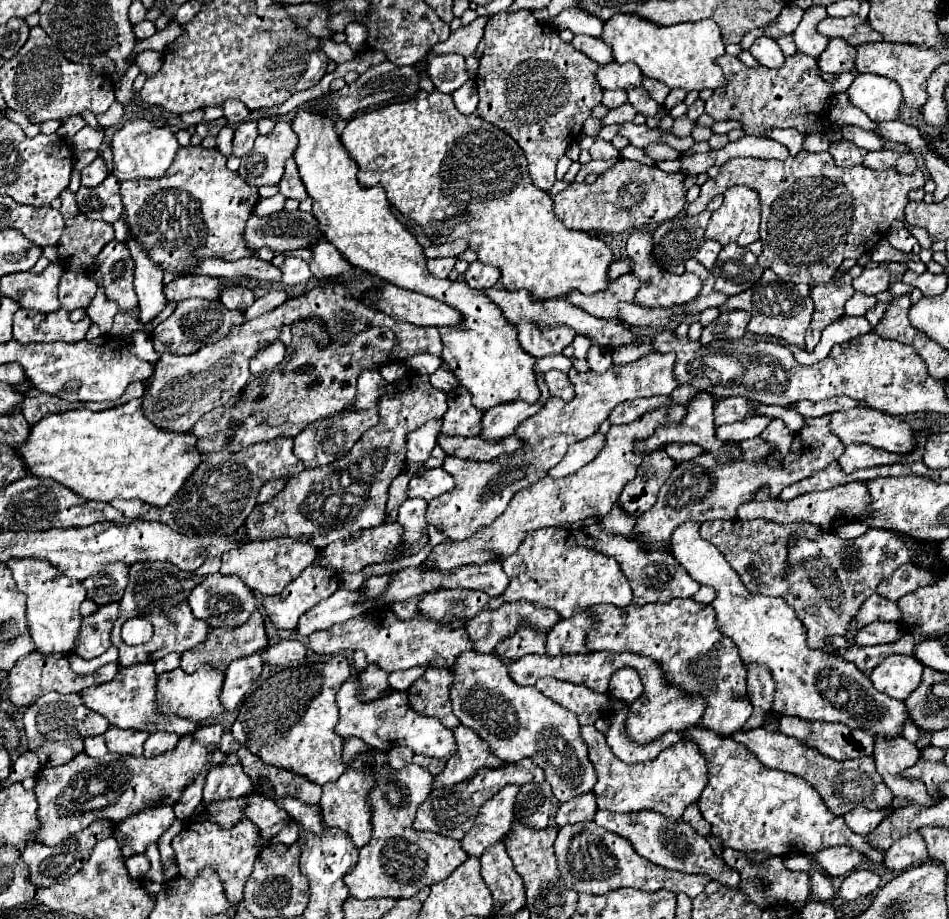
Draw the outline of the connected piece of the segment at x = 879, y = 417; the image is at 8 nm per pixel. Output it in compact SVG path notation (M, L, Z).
M862 406L842 410L842 412L832 412L828 416L830 416L830 424L828 424L830 430L840 438L844 446L852 442L864 442L864 444L870 444L874 448L882 448L888 452L910 452L910 448L914 446L914 430L900 416L874 412Z

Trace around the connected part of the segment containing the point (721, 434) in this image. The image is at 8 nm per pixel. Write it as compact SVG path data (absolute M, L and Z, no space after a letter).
M748 416L742 422L734 422L734 424L722 424L716 430L716 436L720 440L728 440L728 442L742 442L742 440L750 440L756 438L764 432L764 428L770 424L768 416Z

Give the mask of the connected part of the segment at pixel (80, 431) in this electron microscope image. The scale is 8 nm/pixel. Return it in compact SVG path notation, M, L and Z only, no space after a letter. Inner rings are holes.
M138 398L118 408L102 412L68 410L62 414L46 414L44 420L30 428L26 444L22 444L22 448L18 448L16 452L26 460L28 470L34 476L52 478L86 500L112 502L114 498L124 498L142 500L150 506L164 508L170 502L170 498L174 498L180 492L180 488L204 460L202 452L198 452L196 448L196 442L198 438L192 432L168 432L156 428L142 414L142 398Z

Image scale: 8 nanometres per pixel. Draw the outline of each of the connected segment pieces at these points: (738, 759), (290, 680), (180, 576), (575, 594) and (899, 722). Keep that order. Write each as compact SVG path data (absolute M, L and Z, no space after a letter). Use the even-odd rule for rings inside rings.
M688 728L684 732L684 740L694 742L702 756L708 762L708 786L704 788L698 808L702 816L712 824L712 834L722 838L722 842L730 848L744 850L744 852L766 852L770 856L786 856L792 852L804 852L804 854L818 854L822 848L830 846L852 846L860 852L866 852L866 856L874 862L882 862L882 852L870 848L866 844L866 838L850 832L850 828L844 824L842 816L834 816L826 804L822 804L822 798L818 792L804 782L802 778L794 774L786 774L780 770L770 770L758 762L758 758L752 752L746 752L742 744L734 742L732 738L722 740L722 736L710 736L704 728Z
M334 654L326 662L286 668L266 678L244 700L230 732L266 764L288 768L320 786L338 780L346 766L342 764L342 738L336 736L336 694L348 678L350 662L344 654Z
M146 562L146 564L132 564L130 566L130 582L124 590L124 596L120 600L120 616L112 628L112 644L118 648L120 658L118 662L122 666L138 664L138 662L156 662L162 656L170 652L186 652L206 640L208 636L208 624L194 618L190 606L188 606L188 594L198 584L200 576L194 572L184 572L176 568L170 562ZM130 618L144 618L154 626L154 634L148 640L148 644L140 646L128 646L120 638L120 628Z
M542 528L526 536L518 552L502 562L510 586L502 594L504 602L532 602L538 608L552 608L562 618L572 618L592 604L614 604L618 608L632 602L632 590L618 560L592 548L578 546L566 528Z
M684 524L674 532L672 556L694 580L716 590L716 598L712 602L716 624L720 632L736 644L742 662L746 666L762 664L770 670L776 682L772 712L780 716L798 716L802 720L842 722L848 728L860 728L870 732L874 738L884 740L902 736L904 724L912 720L904 702L878 692L870 678L860 672L854 662L806 648L806 628L802 628L802 622L786 604L786 600L748 592L718 548L700 538L698 528L700 524Z

